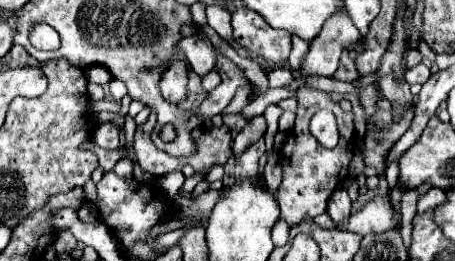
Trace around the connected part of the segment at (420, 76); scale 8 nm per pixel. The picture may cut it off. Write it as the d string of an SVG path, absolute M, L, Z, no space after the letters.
M420 63L420 65L412 67L412 69L407 69L406 75L404 75L406 83L410 83L410 85L416 83L424 84L424 81L426 81L428 77L430 77L430 69L428 69L424 63Z

